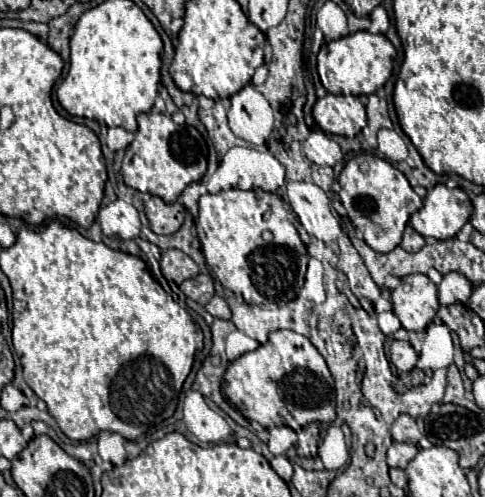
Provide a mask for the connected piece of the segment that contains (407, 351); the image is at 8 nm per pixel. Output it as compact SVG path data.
M393 340L391 342L391 354L389 354L389 358L391 358L391 364L399 372L409 372L417 364L417 352L405 340Z

